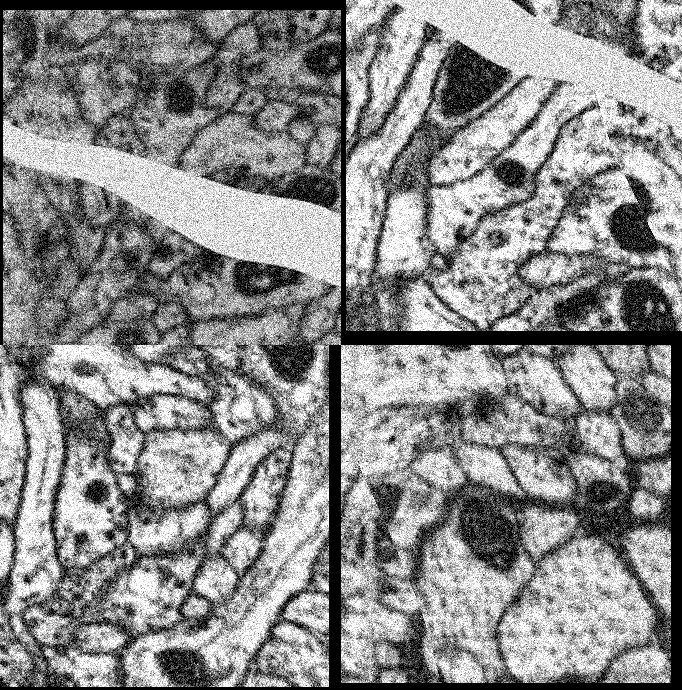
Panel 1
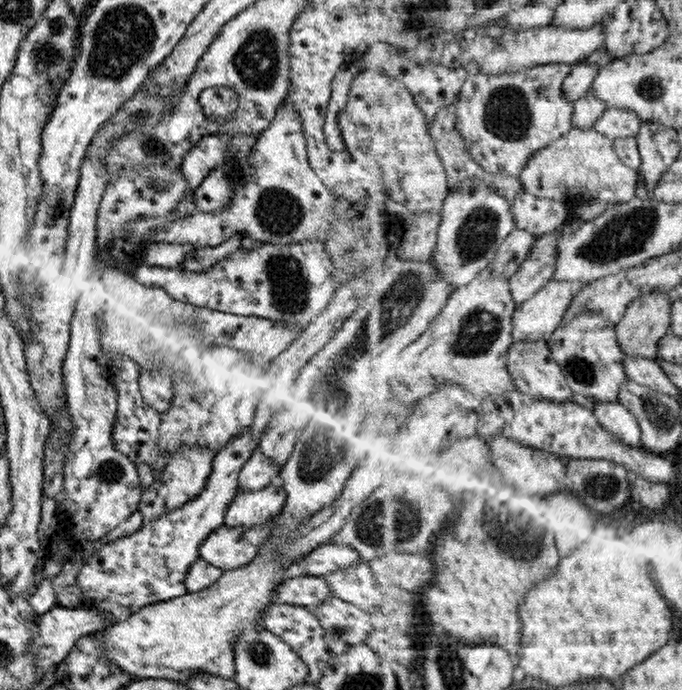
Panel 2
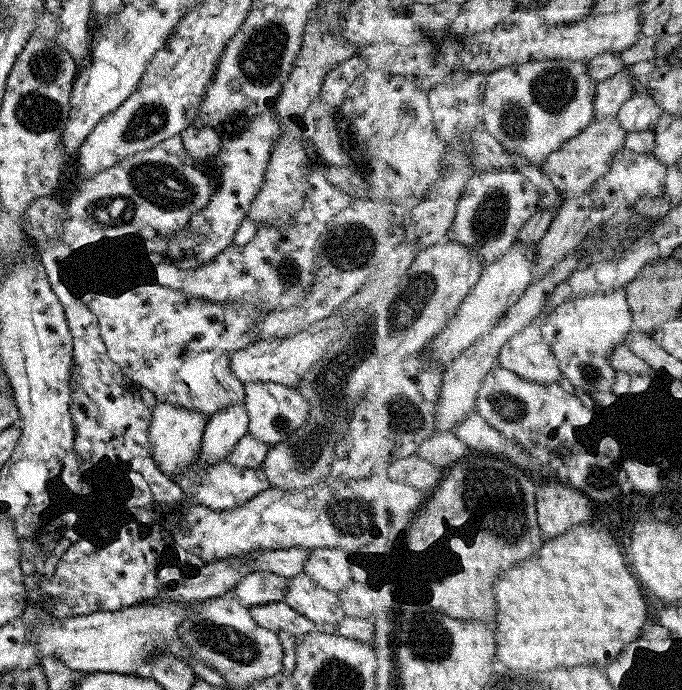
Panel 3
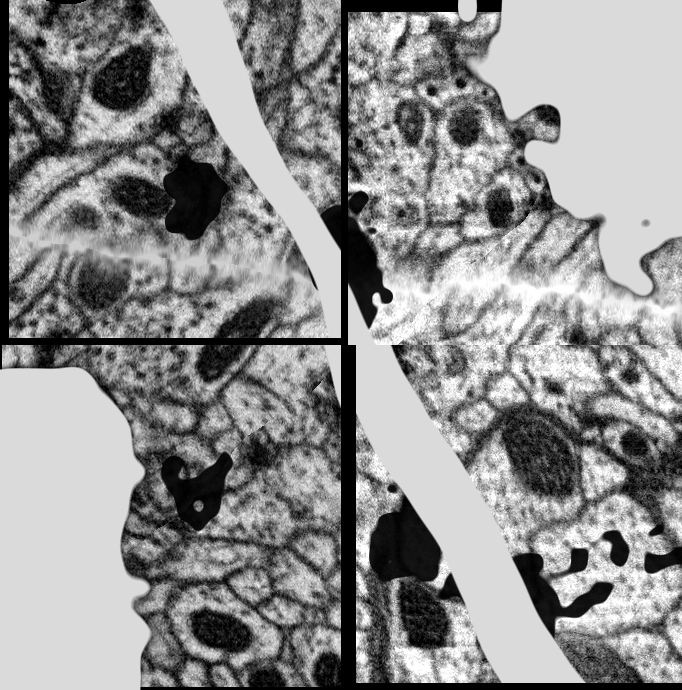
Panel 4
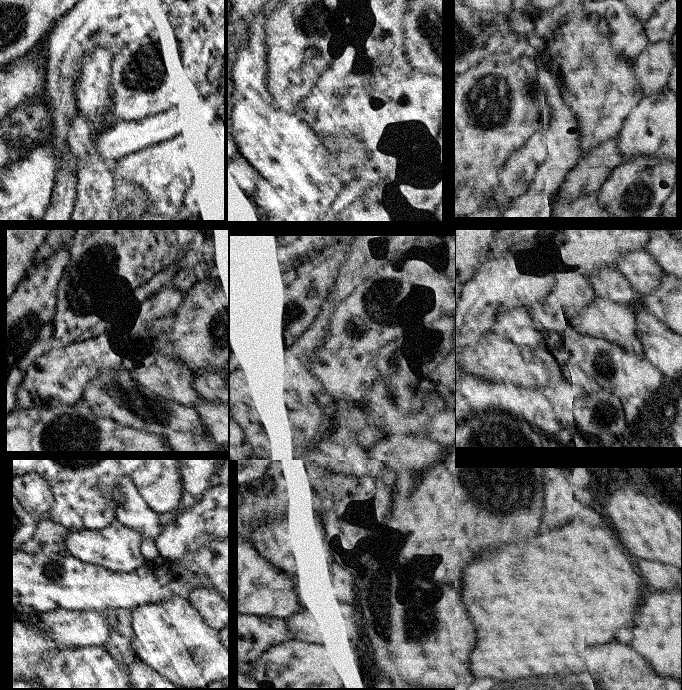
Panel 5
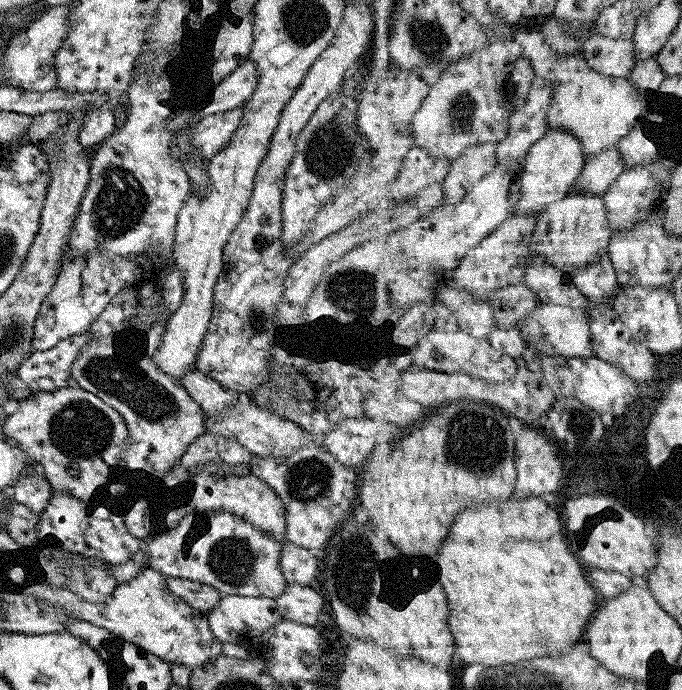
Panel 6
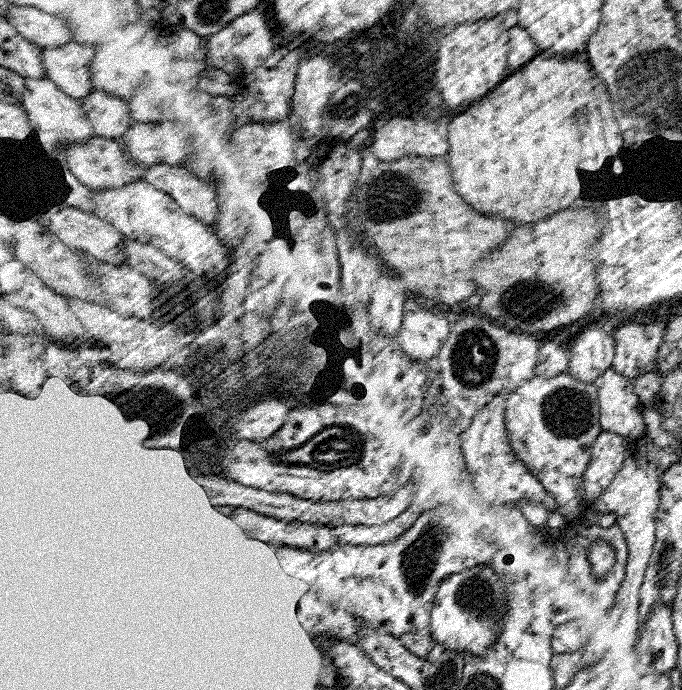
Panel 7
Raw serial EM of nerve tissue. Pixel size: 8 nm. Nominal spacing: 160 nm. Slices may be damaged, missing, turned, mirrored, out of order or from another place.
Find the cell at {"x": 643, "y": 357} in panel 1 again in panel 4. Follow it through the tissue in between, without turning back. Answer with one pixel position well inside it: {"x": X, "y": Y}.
{"x": 679, "y": 267}

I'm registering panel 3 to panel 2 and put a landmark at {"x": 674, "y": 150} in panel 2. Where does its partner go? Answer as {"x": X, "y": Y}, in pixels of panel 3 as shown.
{"x": 681, "y": 153}

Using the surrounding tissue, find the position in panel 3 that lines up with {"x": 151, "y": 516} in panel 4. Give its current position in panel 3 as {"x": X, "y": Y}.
{"x": 161, "y": 502}

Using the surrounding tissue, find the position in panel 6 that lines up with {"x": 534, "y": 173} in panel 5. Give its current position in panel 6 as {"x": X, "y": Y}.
{"x": 514, "y": 182}

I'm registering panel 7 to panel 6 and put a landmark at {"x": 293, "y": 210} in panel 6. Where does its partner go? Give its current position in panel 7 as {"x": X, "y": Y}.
{"x": 223, "y": 424}

